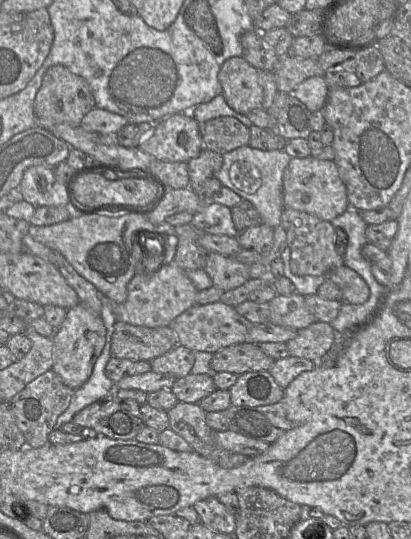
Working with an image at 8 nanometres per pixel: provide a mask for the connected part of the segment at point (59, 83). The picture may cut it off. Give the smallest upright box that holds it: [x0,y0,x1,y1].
[34,65,95,130]

